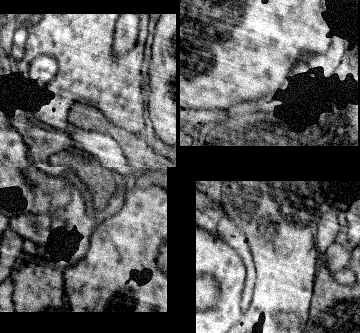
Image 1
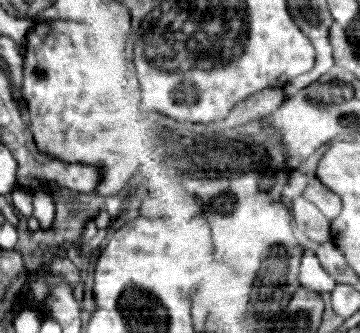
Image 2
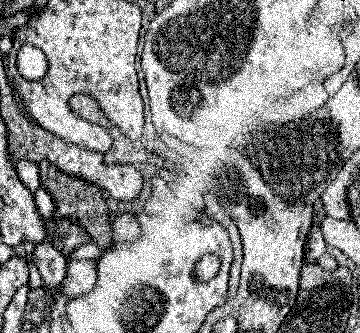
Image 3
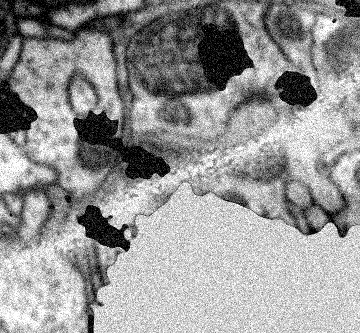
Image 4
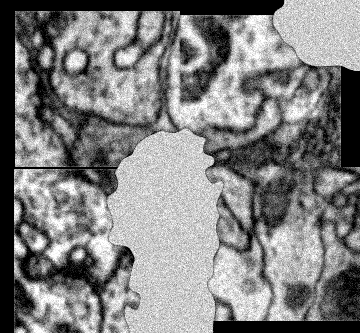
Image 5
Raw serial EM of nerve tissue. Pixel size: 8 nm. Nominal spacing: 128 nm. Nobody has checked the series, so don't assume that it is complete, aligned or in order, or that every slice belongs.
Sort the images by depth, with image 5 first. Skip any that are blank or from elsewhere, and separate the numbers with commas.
5, 1, 3, 2, 4

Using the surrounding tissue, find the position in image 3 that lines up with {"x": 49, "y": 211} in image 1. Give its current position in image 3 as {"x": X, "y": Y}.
{"x": 55, "y": 240}

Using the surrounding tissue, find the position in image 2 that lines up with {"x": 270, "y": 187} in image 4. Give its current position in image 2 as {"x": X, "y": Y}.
{"x": 255, "y": 182}

